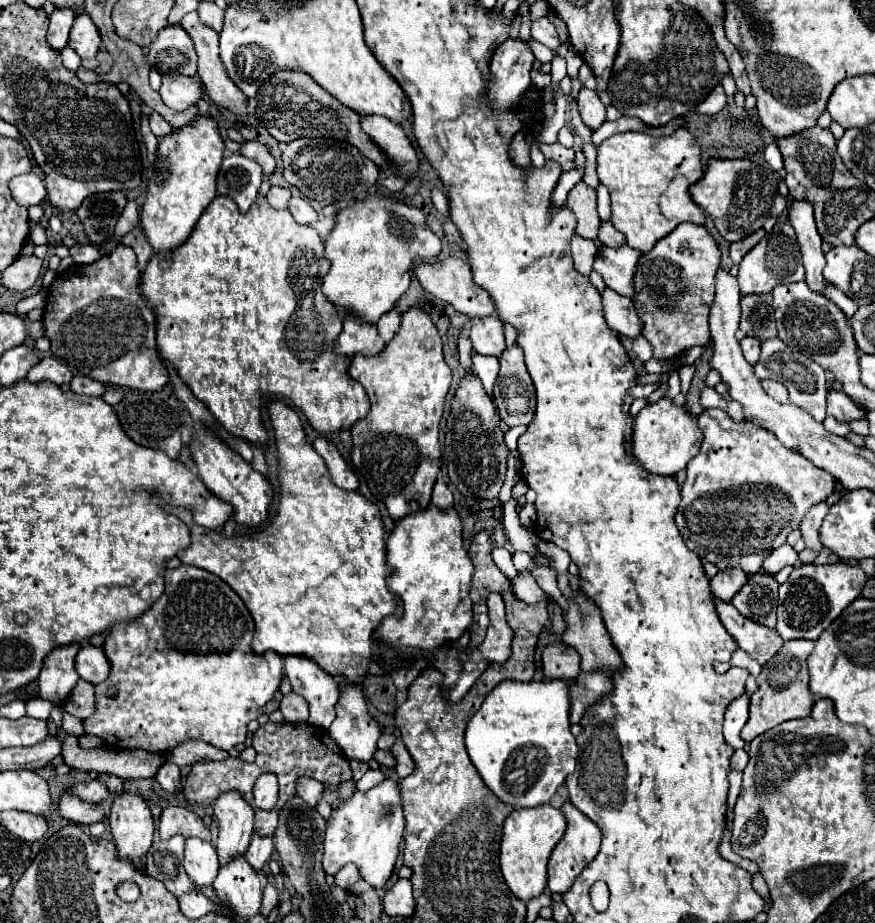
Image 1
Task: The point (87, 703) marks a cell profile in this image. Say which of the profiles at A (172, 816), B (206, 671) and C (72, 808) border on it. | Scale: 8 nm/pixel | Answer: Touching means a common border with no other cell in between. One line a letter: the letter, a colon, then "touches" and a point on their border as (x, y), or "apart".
A: apart
B: touches (94, 704)
C: apart

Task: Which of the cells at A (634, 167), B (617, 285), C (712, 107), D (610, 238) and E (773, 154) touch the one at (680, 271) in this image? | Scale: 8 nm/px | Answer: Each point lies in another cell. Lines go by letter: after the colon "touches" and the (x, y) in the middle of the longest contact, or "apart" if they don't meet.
A: touches (671, 232)
B: touches (634, 277)
C: apart
D: apart
E: apart

